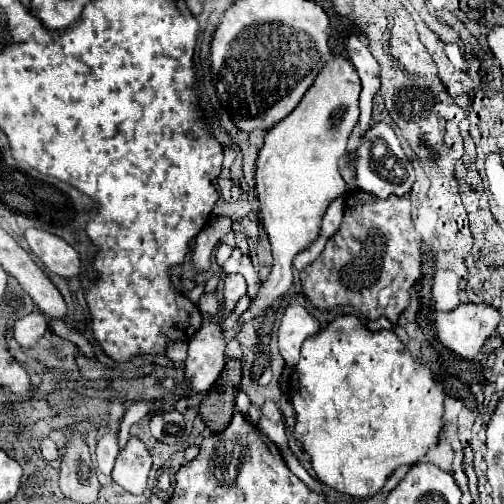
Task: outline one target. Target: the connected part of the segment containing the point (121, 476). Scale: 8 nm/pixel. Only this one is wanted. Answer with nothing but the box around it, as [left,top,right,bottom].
[112,436,152,494]

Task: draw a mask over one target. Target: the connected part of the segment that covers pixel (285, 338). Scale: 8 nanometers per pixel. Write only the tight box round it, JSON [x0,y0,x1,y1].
[278,304,320,368]

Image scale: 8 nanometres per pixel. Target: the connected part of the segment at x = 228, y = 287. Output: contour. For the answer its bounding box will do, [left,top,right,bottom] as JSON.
[222,274,246,318]

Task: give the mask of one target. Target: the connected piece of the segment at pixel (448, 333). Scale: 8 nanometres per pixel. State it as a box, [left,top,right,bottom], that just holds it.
[434,304,500,360]

